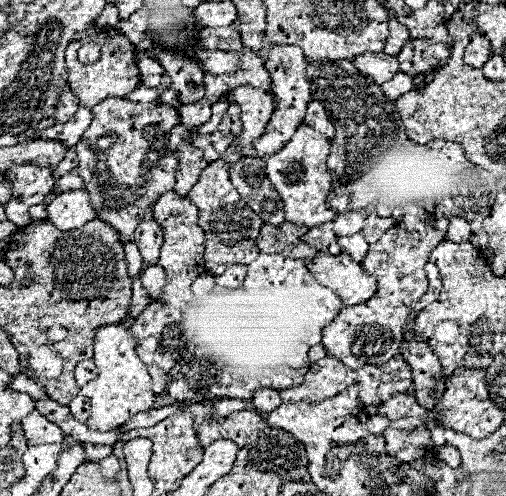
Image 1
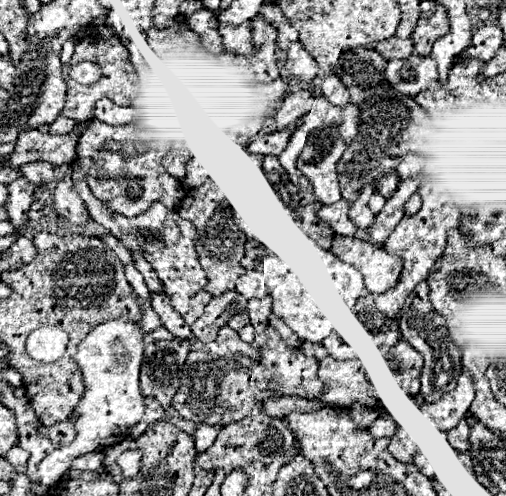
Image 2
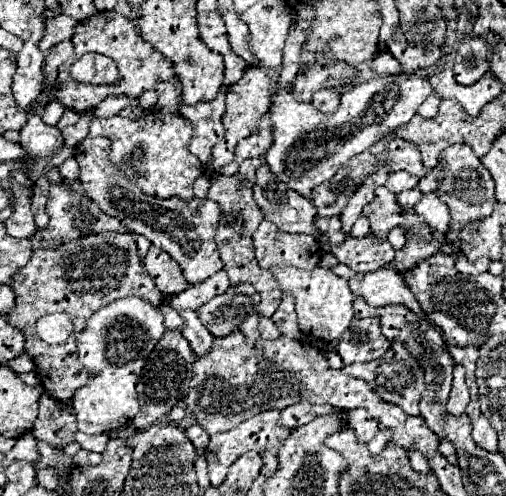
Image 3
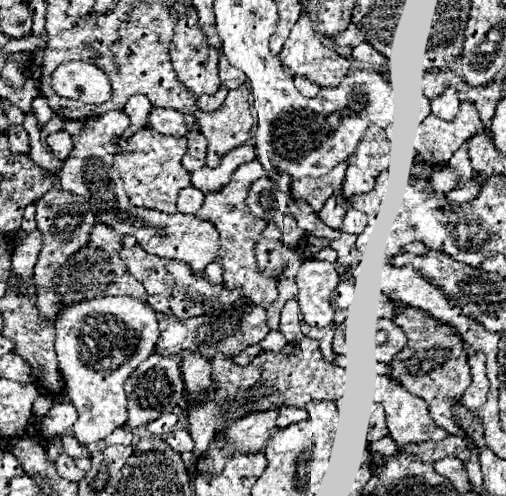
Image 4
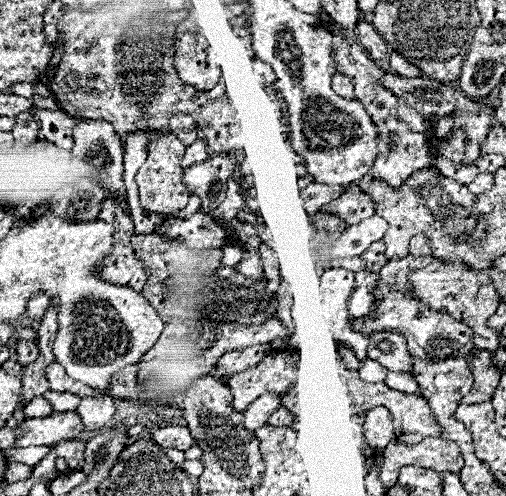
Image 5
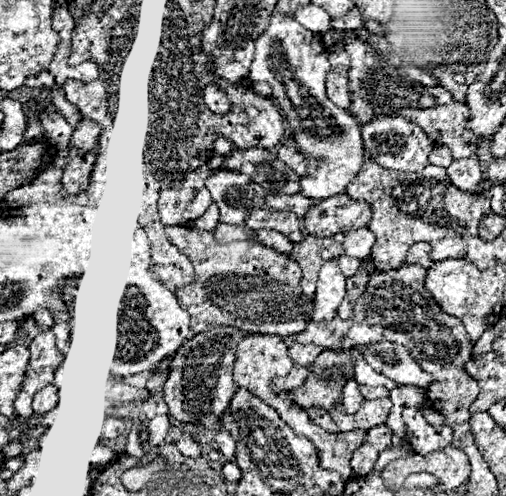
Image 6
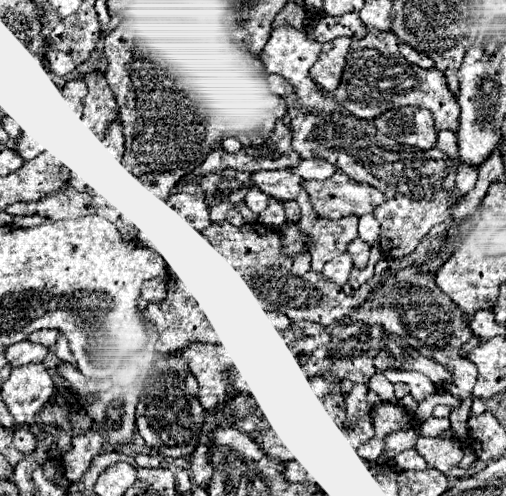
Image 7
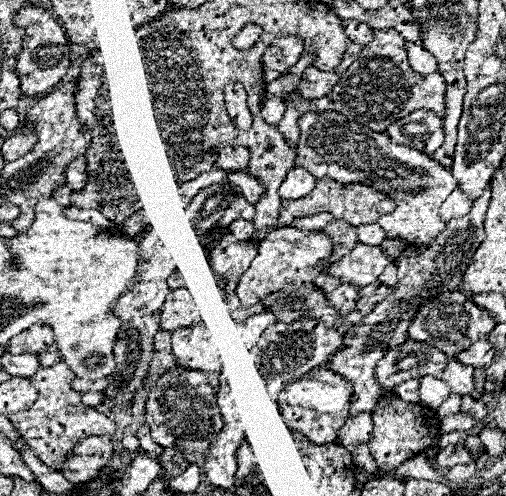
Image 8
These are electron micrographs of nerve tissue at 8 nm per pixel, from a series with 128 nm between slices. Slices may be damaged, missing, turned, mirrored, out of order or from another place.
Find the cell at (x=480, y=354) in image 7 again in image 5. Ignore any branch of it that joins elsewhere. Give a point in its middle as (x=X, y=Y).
(x=487, y=377)

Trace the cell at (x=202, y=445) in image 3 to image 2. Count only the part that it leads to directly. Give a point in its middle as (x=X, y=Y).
(x=205, y=436)

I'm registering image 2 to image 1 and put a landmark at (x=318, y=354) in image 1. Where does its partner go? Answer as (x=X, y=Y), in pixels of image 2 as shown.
(x=312, y=352)

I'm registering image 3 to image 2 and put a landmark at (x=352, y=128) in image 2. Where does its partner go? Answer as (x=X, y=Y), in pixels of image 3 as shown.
(x=336, y=147)

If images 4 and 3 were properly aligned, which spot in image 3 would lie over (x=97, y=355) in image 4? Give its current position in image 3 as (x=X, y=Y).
(x=110, y=349)

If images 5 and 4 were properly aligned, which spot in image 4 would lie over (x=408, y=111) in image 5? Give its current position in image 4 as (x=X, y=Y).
(x=380, y=103)

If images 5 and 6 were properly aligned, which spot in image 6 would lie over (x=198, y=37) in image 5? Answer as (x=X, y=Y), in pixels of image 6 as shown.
(x=215, y=36)

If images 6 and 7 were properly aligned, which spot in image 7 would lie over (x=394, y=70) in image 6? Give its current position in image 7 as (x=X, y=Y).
(x=386, y=54)

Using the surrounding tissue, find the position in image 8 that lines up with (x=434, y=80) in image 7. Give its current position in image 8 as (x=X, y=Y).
(x=435, y=85)

